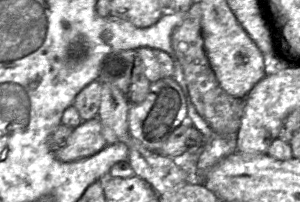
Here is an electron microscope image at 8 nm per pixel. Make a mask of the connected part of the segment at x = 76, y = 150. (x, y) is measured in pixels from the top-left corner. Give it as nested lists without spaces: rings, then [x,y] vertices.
[[[96,117],[74,128],[65,145],[54,151],[54,155],[59,161],[74,162],[95,155],[106,146],[102,123]]]

